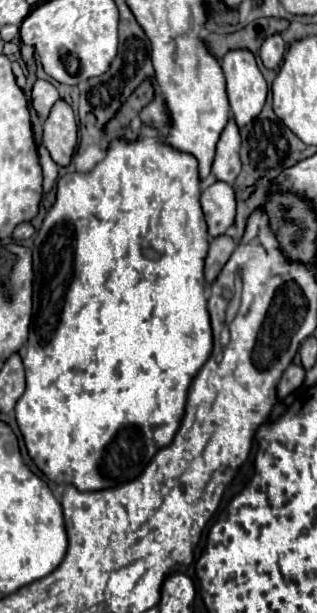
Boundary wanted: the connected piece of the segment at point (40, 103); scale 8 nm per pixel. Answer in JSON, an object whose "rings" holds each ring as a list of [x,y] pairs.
{"rings":[[[36,80],[32,88],[32,106],[40,118],[46,118],[54,102],[60,98],[58,90],[48,80]]]}

